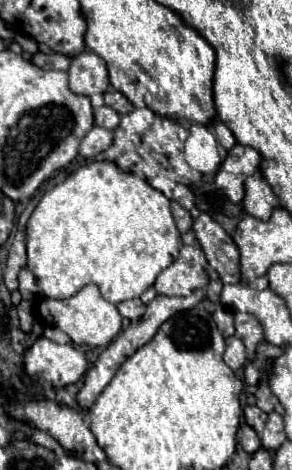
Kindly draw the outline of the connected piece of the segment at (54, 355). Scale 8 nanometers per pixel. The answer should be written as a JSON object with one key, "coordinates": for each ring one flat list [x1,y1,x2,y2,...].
{"coordinates":[[39,337,25,351,27,375,37,375,53,387,65,387,77,383,87,371,87,359,83,351,73,345,59,345,45,337]]}

